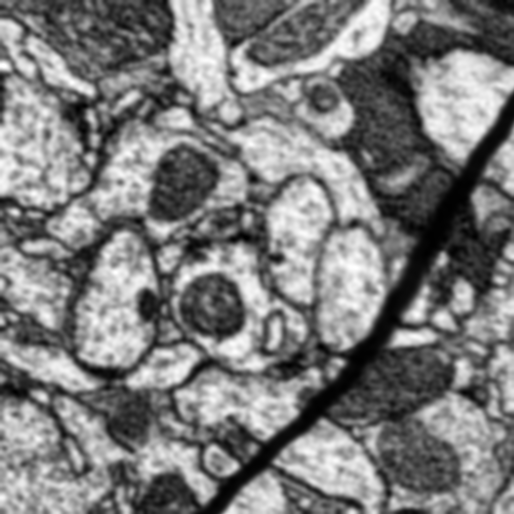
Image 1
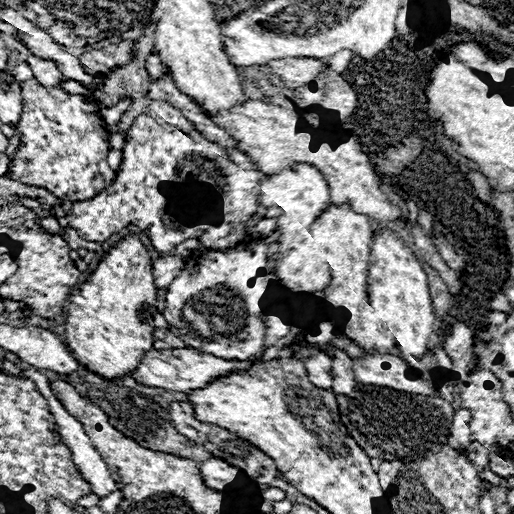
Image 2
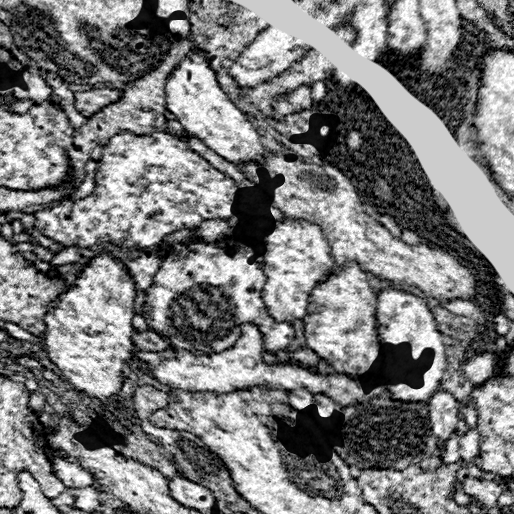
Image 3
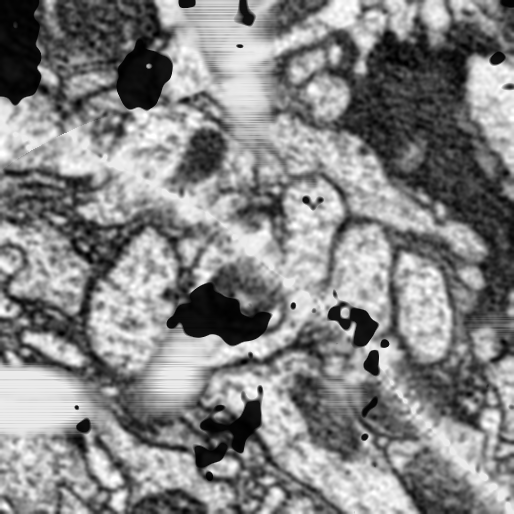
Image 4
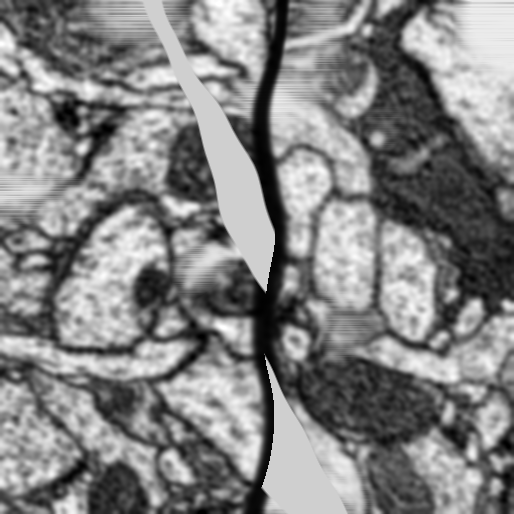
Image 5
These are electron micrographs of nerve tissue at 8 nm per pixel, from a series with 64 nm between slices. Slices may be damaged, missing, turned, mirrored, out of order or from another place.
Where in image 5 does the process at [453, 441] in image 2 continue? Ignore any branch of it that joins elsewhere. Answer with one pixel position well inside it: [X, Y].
[449, 418]

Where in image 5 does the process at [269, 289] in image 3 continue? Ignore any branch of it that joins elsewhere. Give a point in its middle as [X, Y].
[300, 185]

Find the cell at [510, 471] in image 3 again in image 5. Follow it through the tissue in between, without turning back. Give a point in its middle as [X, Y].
[493, 419]

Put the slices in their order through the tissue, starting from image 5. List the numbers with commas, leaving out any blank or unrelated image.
5, 1, 2, 4, 3

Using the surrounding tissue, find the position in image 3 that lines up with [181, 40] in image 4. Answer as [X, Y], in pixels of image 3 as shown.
[191, 57]

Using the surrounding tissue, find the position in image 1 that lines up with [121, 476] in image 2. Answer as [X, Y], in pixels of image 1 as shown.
[134, 472]

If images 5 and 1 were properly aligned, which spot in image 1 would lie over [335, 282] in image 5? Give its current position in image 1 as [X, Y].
[344, 324]

